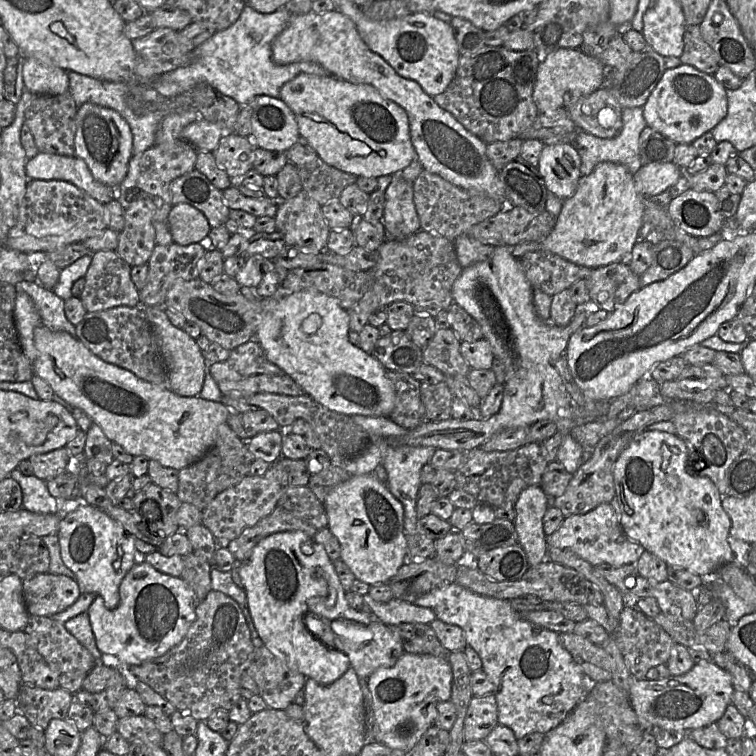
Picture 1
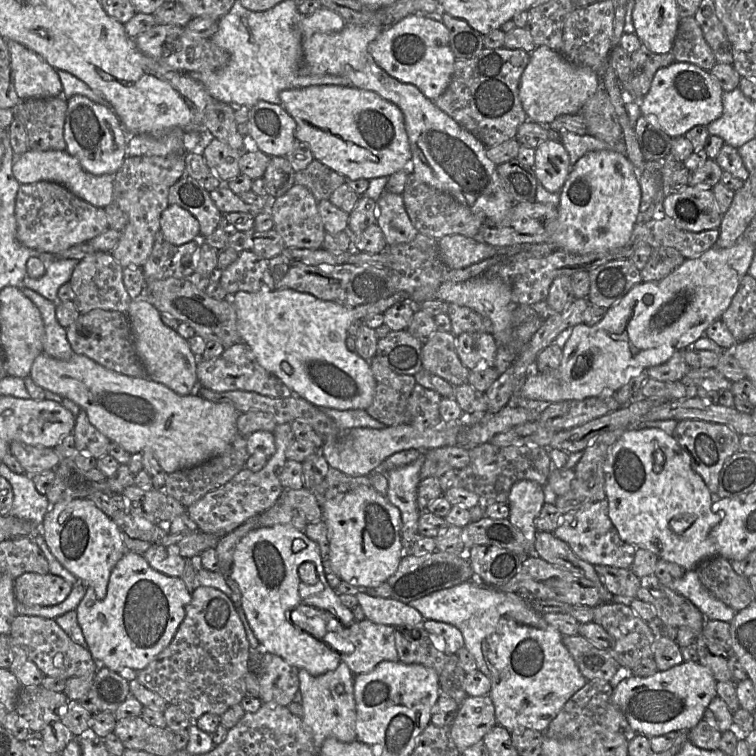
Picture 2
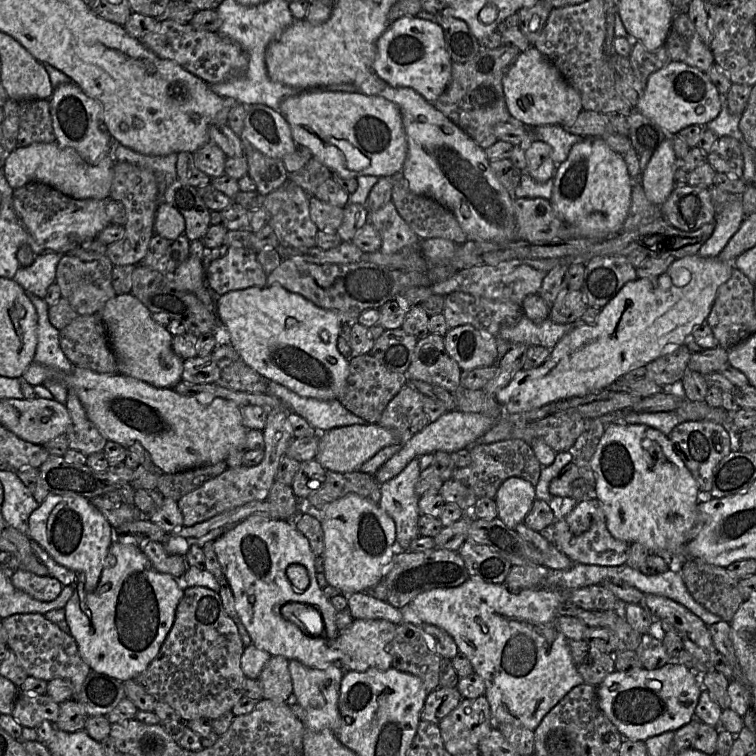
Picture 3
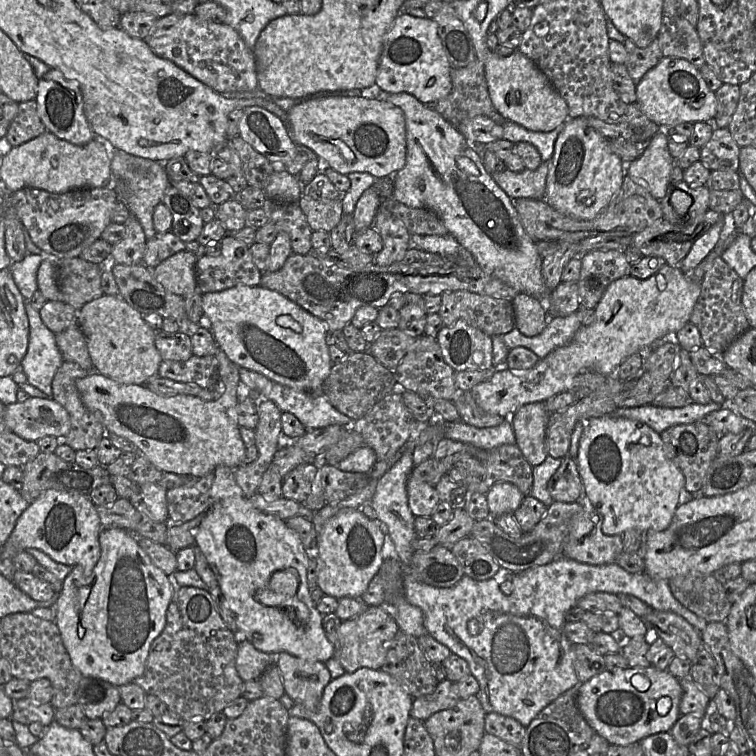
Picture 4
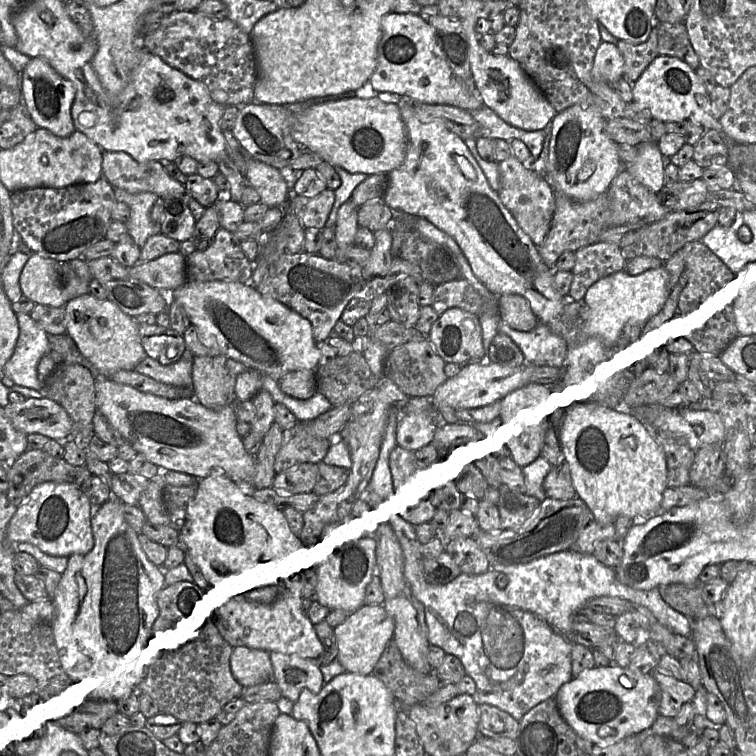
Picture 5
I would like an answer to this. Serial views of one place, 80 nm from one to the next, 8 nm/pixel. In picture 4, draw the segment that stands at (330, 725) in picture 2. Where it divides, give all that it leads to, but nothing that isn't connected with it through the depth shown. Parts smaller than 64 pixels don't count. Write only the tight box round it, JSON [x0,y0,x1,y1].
[275,652,332,710]

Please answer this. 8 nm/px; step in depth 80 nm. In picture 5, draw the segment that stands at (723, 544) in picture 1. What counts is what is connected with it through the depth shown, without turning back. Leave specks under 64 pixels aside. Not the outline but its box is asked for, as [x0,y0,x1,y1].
[558,401,668,524]

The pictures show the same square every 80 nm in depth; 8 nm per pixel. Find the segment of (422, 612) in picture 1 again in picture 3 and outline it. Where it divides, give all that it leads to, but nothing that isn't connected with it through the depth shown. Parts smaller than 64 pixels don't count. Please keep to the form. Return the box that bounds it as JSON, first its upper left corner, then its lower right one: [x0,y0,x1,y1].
[348,592,402,625]

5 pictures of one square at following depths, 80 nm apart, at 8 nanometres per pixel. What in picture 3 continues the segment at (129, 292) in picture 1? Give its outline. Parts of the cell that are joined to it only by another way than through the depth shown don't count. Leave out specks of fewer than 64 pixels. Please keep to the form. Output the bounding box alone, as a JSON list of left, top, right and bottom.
[55,255,117,315]

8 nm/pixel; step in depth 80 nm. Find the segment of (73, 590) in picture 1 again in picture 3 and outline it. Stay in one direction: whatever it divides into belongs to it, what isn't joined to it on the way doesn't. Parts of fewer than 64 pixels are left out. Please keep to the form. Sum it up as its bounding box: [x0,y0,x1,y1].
[11,569,64,602]

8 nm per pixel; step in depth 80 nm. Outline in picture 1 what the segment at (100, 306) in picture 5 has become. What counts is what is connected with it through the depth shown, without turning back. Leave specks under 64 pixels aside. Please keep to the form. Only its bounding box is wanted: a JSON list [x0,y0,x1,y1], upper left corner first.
[142,306,207,397]

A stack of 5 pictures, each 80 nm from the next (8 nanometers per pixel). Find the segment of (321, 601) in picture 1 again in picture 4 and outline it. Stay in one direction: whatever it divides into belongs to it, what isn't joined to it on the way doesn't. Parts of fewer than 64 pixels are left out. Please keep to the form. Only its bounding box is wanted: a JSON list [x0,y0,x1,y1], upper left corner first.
[195,465,334,663]

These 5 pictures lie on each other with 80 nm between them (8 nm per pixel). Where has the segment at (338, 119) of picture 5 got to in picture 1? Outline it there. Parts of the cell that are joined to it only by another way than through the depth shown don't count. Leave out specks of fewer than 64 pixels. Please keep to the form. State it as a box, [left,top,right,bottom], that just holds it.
[279,73,416,178]

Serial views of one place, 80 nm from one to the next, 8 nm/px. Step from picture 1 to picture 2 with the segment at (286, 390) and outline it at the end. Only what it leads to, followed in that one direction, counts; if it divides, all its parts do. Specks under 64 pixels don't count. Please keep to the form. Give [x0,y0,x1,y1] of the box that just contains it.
[197,342,292,397]

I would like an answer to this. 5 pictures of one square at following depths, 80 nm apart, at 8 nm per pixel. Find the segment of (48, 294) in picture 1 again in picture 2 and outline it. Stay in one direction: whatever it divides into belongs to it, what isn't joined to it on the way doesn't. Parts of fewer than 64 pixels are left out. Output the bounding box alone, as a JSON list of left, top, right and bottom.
[21,287,74,360]

